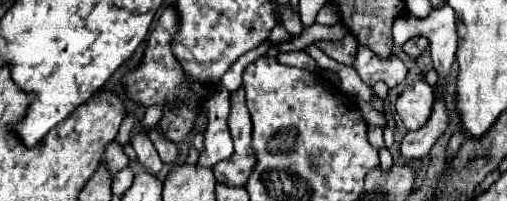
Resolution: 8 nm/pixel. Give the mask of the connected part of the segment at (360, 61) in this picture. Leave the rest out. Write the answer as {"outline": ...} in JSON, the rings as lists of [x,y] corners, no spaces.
{"outline":[[[358,43],[358,51],[354,55],[352,67],[358,71],[358,75],[362,77],[362,81],[366,85],[384,81],[390,89],[396,87],[398,83],[402,83],[408,73],[406,65],[400,61],[398,55],[390,53],[386,59],[382,59],[370,47],[366,47],[362,43]]]}

